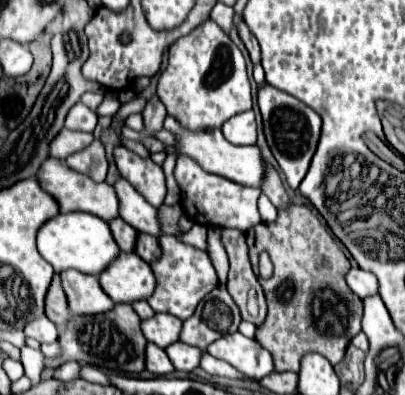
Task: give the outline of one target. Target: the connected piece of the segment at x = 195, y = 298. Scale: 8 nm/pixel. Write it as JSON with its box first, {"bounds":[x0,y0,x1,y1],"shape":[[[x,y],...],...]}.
{"bounds":[148,235,218,319],"shape":[[[162,235],[159,243],[162,245],[162,257],[152,263],[152,271],[156,273],[158,283],[156,293],[152,293],[148,303],[156,313],[172,313],[180,319],[186,319],[194,313],[196,303],[218,285],[216,271],[206,251],[186,245],[174,235]]]}

